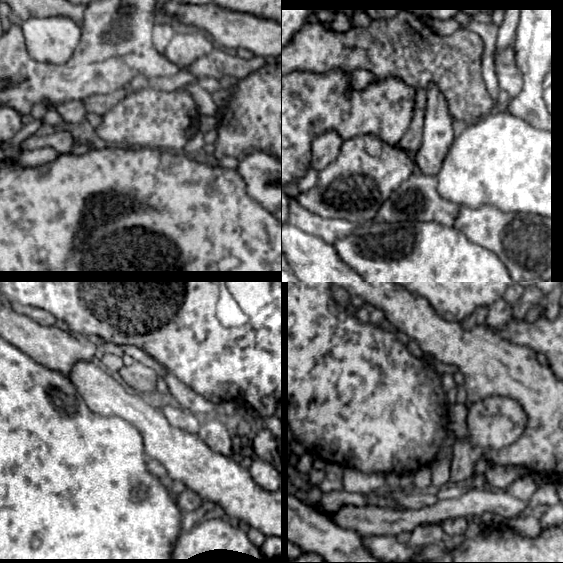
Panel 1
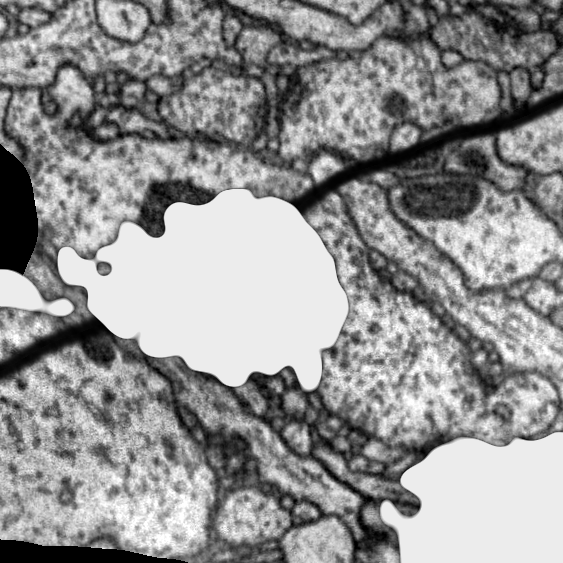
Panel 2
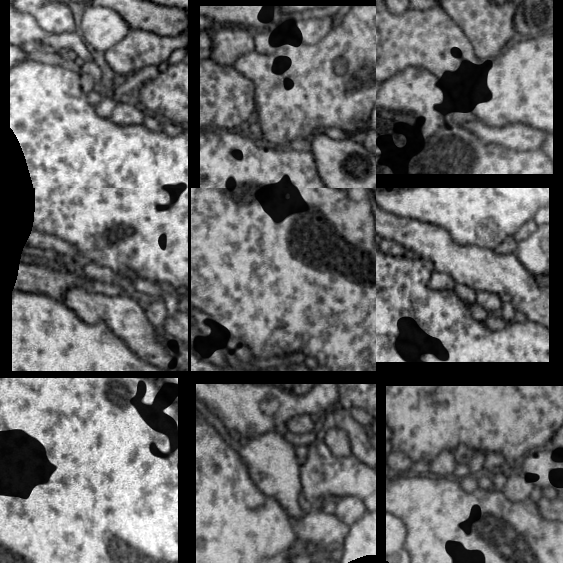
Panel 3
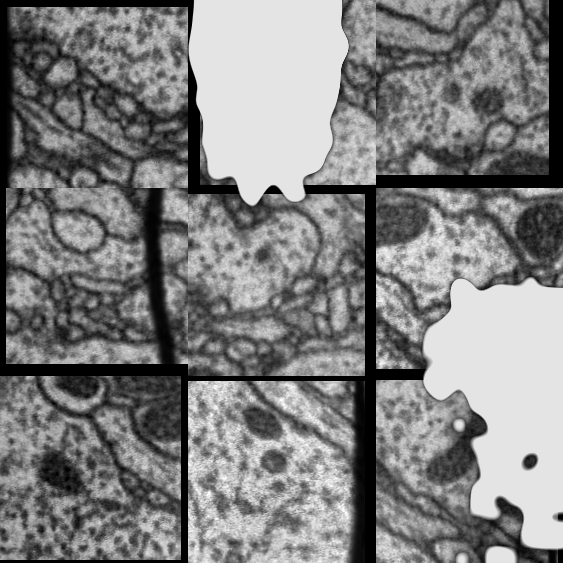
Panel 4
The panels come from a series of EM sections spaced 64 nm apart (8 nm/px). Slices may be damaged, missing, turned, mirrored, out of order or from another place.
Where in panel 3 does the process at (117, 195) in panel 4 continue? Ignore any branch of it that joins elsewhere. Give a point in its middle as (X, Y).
(143, 15)

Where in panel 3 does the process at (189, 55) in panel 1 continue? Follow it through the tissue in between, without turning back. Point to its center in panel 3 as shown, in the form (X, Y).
(229, 42)

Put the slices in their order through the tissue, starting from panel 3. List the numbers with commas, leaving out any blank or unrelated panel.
3, 4, 2, 1

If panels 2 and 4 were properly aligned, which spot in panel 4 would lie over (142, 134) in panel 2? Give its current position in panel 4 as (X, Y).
(105, 338)

